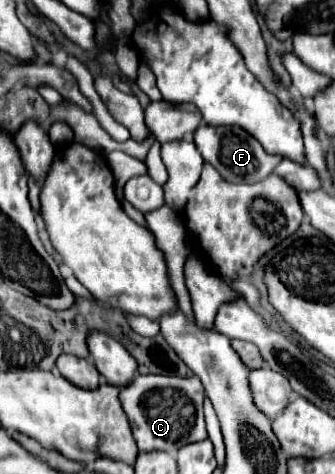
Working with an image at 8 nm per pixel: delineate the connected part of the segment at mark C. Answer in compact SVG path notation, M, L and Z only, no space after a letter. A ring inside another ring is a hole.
M135 375L133 381L125 387L119 387L119 401L121 407L129 419L133 439L139 447L139 451L167 451L167 453L177 453L183 445L203 441L207 439L207 429L205 429L205 417L203 417L203 399L205 399L205 389L199 377L167 377L167 375Z

